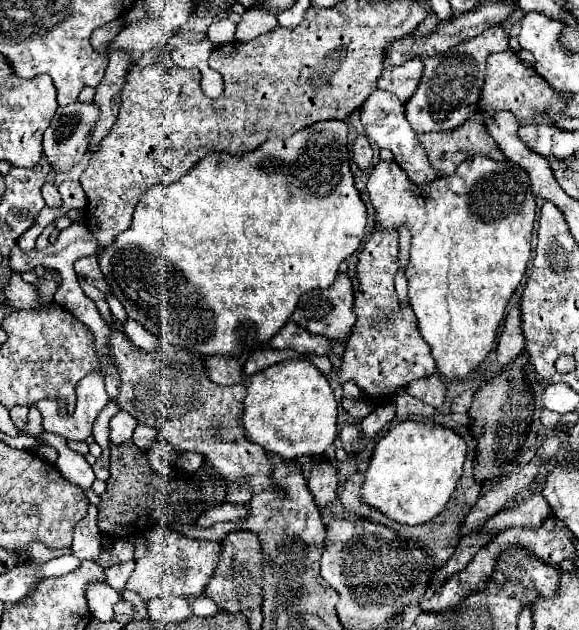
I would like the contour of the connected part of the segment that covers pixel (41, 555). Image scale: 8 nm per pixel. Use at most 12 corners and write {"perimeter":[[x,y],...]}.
{"perimeter":[[31,542],[28,554],[38,564],[69,554],[69,548],[52,550]]}

